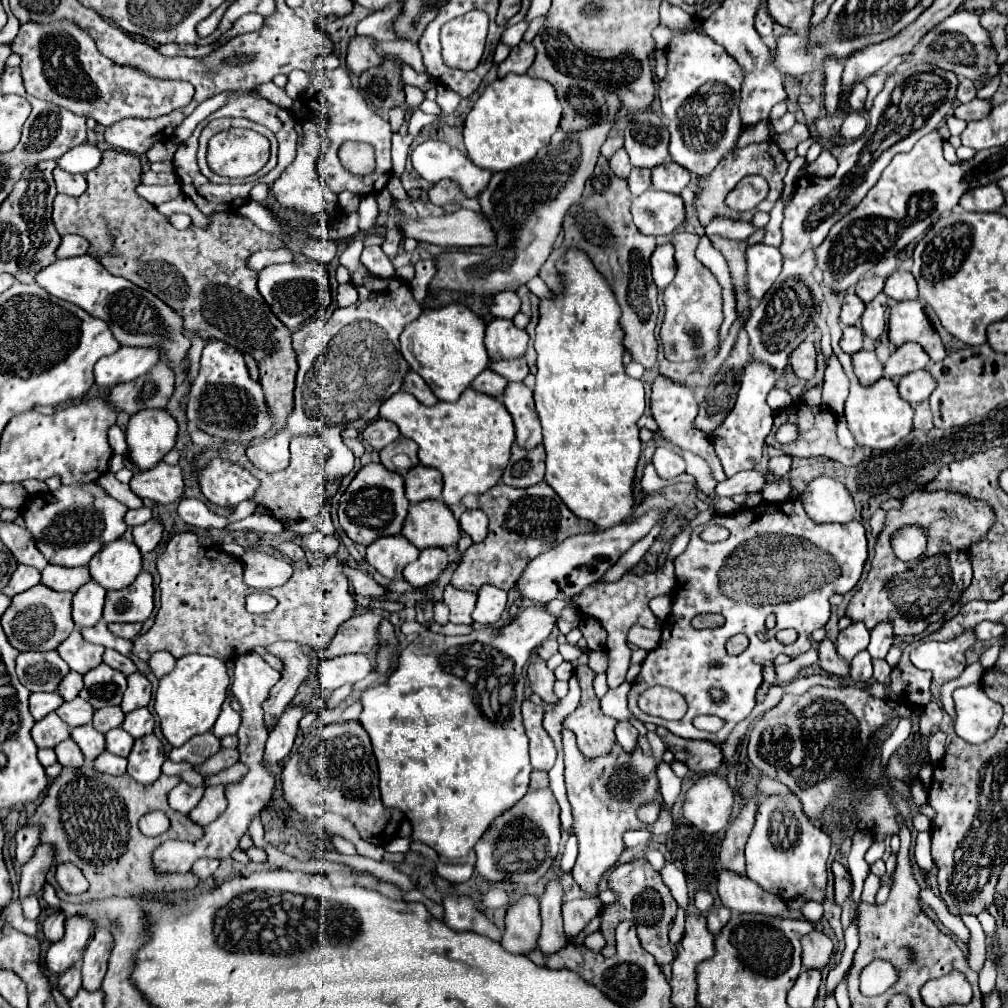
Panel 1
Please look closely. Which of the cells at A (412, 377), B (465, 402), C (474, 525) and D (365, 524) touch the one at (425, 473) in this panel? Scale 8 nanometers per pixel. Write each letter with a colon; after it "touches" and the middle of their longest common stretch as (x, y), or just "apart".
A: apart
B: touches (438, 471)
C: apart
D: touches (404, 490)

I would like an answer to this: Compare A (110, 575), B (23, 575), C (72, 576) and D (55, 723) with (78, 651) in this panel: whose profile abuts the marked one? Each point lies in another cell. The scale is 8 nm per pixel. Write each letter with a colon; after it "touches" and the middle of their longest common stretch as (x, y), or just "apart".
A: apart
B: apart
C: apart
D: apart

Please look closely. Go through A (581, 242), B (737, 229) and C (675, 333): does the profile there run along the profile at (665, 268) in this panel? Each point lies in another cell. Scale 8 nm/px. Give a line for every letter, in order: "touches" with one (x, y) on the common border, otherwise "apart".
A: touches (650, 267)
B: apart
C: touches (675, 262)

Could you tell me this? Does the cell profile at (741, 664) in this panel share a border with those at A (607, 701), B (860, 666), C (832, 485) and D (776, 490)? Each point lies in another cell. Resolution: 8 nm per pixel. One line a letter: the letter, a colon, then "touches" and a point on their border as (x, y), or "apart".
A: touches (627, 702)
B: apart
C: touches (816, 521)
D: touches (776, 502)

